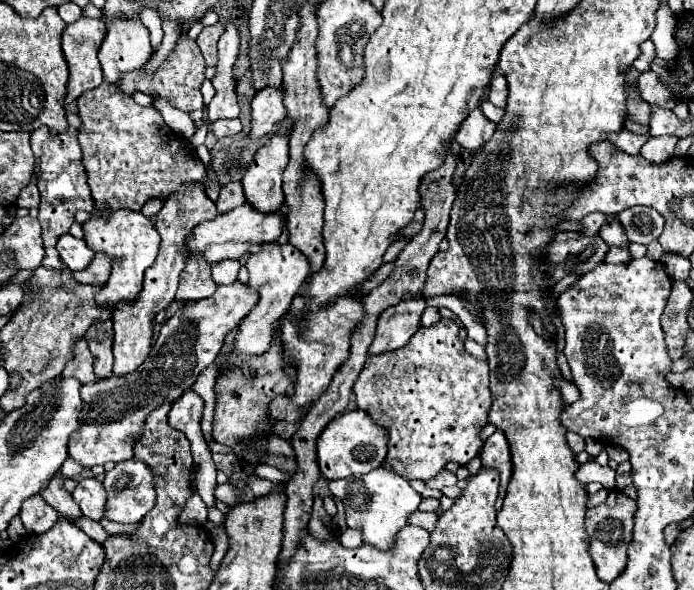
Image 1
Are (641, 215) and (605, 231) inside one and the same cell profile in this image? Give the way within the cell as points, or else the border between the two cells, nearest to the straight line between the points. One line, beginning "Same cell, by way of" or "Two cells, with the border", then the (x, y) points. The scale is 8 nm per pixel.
Two cells, with the border (618, 215), (618, 220), (626, 229), (626, 234), (629, 243)

